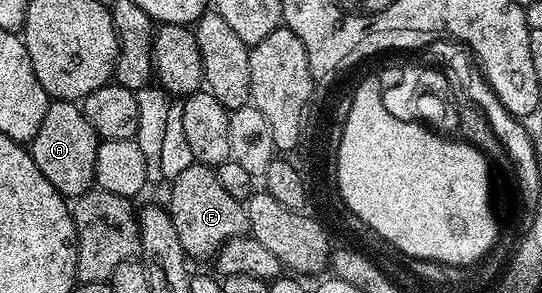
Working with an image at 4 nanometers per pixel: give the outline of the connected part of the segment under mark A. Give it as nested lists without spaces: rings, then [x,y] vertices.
[[[49,100],[46,116],[42,119],[42,127],[38,127],[38,135],[30,142],[30,152],[34,163],[38,163],[38,171],[50,179],[50,183],[66,199],[75,199],[93,188],[96,180],[96,152],[101,140],[94,127],[90,127],[90,119],[86,119],[83,108],[75,101]]]

